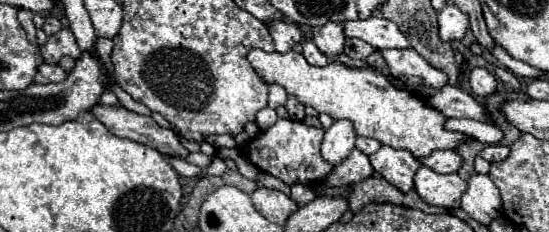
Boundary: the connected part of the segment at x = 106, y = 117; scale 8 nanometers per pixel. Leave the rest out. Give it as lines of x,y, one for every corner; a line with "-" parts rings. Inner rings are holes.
93,105
91,113
99,119
113,135
125,137
143,145
157,149
163,155
181,155
187,157
187,149
179,143
175,131
159,127
153,117
137,115
127,111
125,107
107,107
107,105

